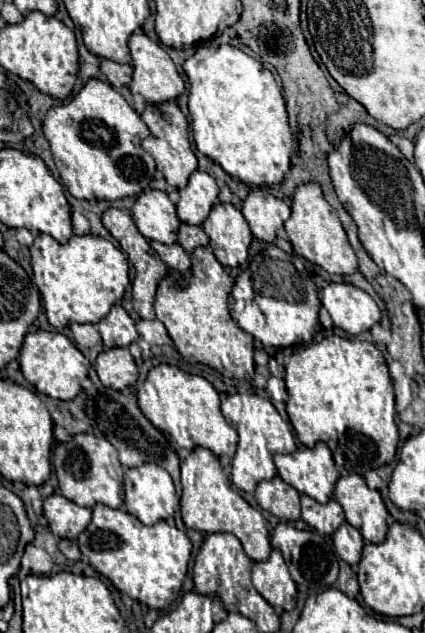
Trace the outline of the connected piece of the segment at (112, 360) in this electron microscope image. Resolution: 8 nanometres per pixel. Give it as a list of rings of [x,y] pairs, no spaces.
[[[114,347],[110,351],[102,351],[96,359],[96,373],[104,387],[108,389],[124,389],[132,387],[138,379],[138,369],[134,357],[124,347]]]

